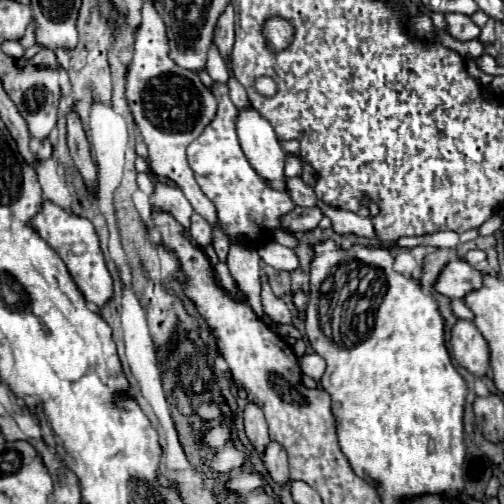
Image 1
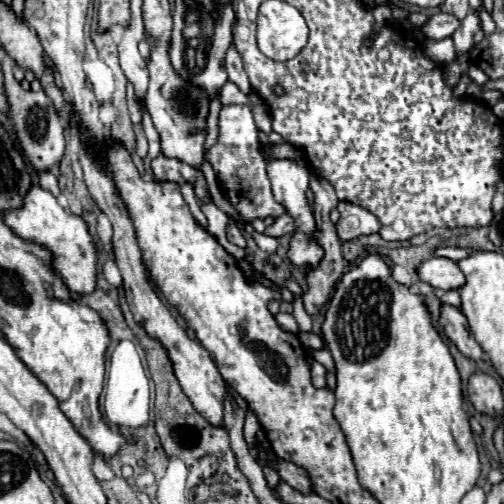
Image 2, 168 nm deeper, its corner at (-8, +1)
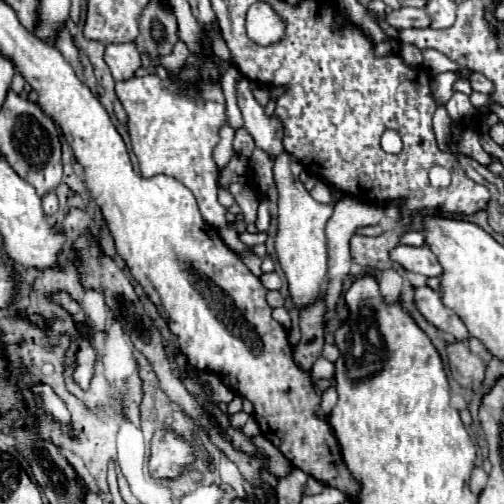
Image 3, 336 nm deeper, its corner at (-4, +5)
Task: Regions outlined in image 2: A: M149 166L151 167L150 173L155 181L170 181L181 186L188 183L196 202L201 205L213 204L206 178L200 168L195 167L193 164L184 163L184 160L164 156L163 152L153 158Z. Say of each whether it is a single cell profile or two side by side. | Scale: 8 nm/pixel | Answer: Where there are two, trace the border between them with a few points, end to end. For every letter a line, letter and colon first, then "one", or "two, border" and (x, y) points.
A: one

